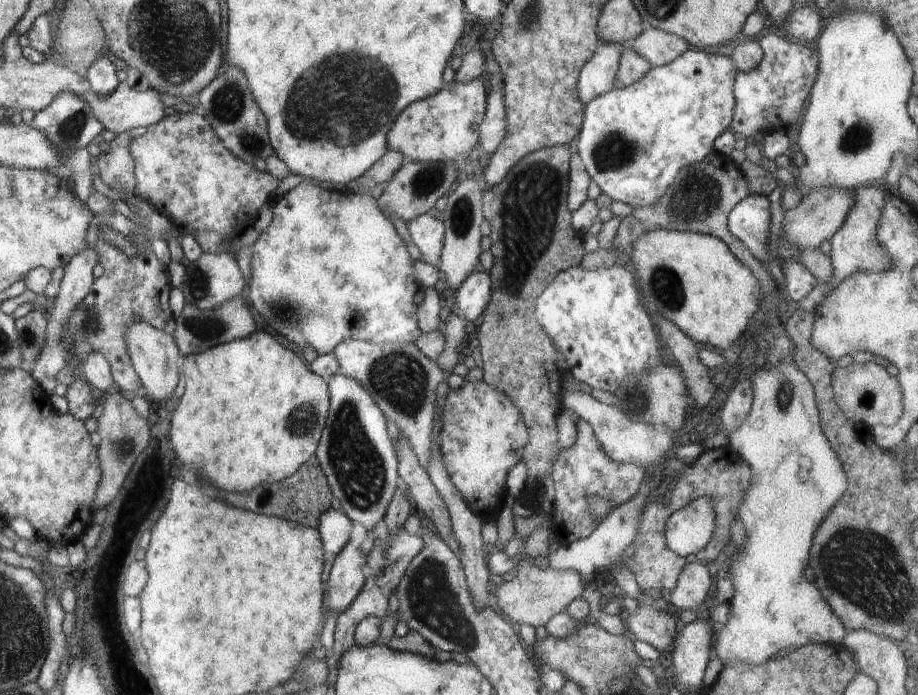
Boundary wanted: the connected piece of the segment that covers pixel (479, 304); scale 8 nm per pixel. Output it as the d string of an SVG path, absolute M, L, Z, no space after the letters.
M473 271L454 292L451 306L466 322L474 322L491 300L492 280L488 272Z

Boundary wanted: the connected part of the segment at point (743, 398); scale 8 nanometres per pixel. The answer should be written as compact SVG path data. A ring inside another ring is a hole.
M746 380L742 384L738 384L730 395L724 408L722 408L722 425L726 429L726 434L730 434L746 419L750 413L751 403L753 400L753 391L751 380Z

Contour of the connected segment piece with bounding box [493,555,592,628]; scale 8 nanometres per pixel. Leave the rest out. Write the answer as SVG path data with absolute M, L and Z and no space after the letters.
M526 556L518 559L518 574L510 582L503 582L495 589L497 604L500 610L508 616L513 624L539 627L548 623L550 618L565 610L576 598L586 595L592 583L585 584L585 580L576 570L558 570L553 567L538 568L533 566L532 560Z

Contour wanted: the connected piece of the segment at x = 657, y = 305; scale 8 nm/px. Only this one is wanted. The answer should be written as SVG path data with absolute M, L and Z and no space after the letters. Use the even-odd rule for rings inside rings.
M654 229L634 238L631 270L644 308L653 317L672 322L695 343L730 348L738 344L747 323L759 310L759 285L713 235Z

